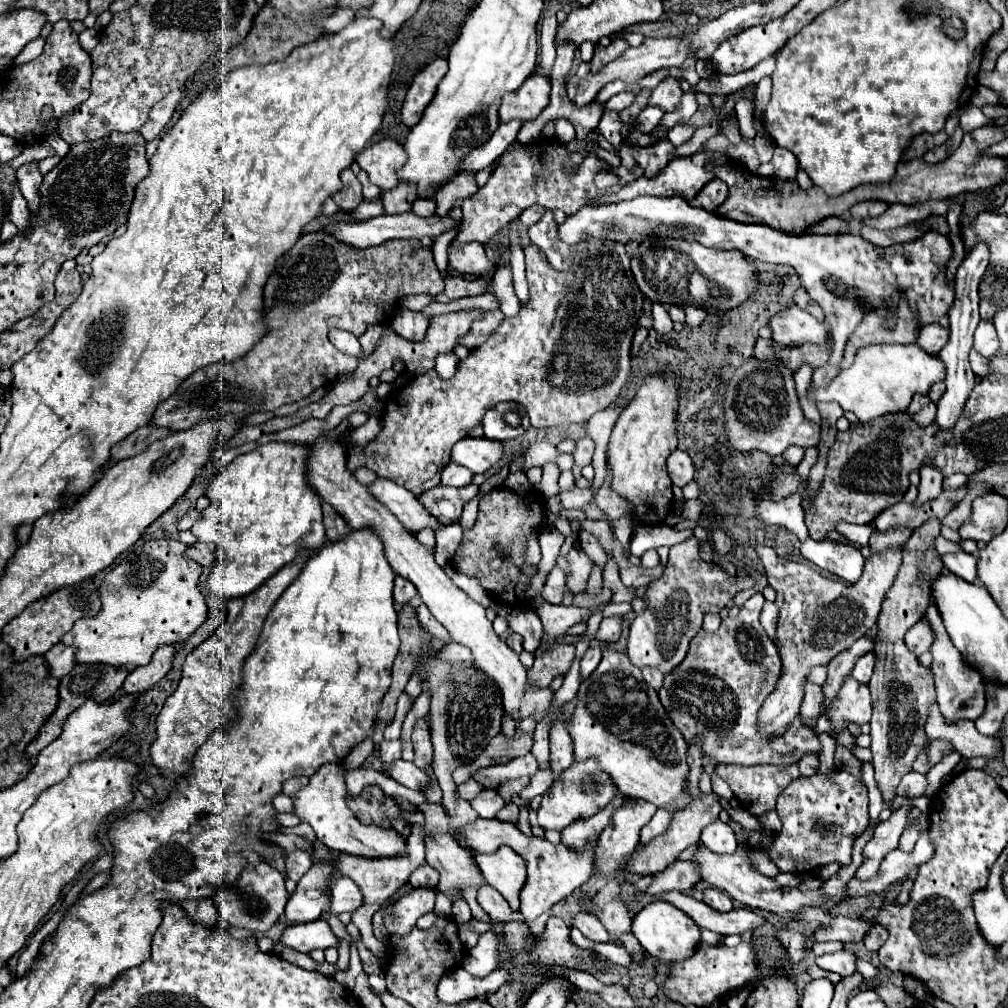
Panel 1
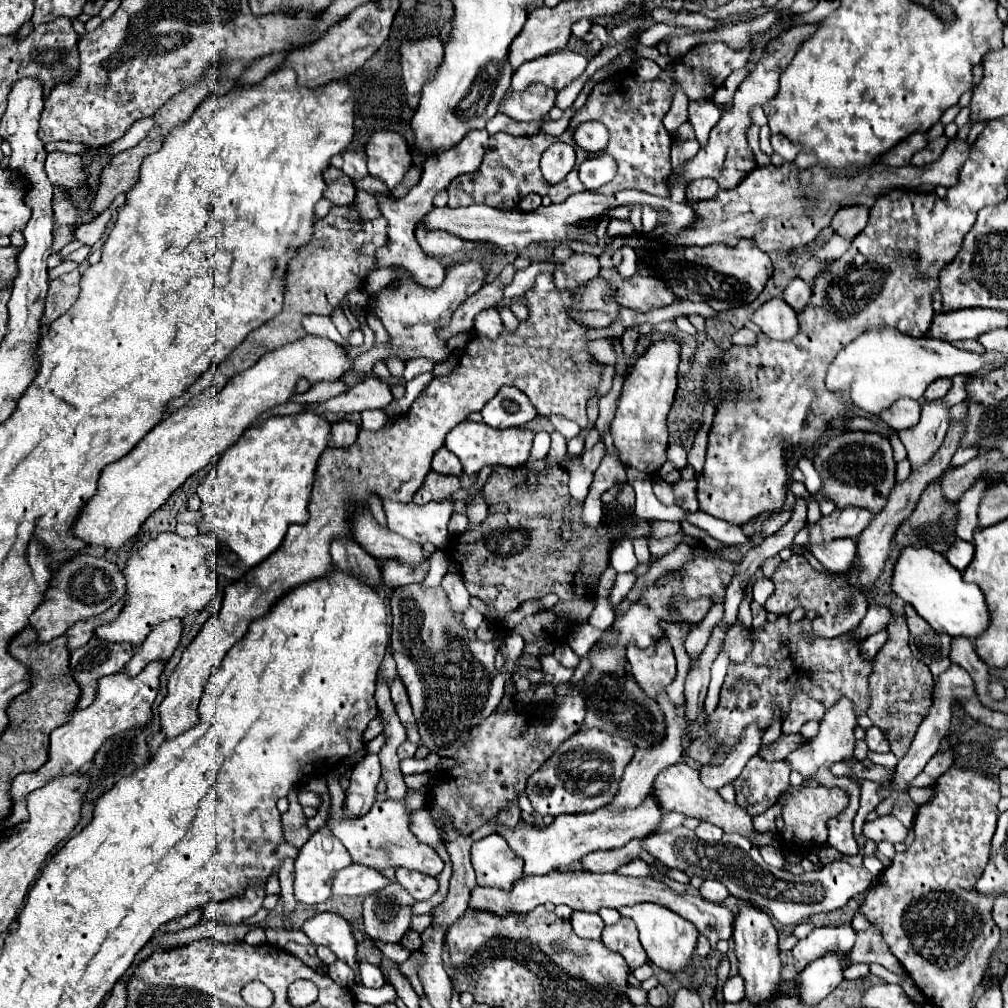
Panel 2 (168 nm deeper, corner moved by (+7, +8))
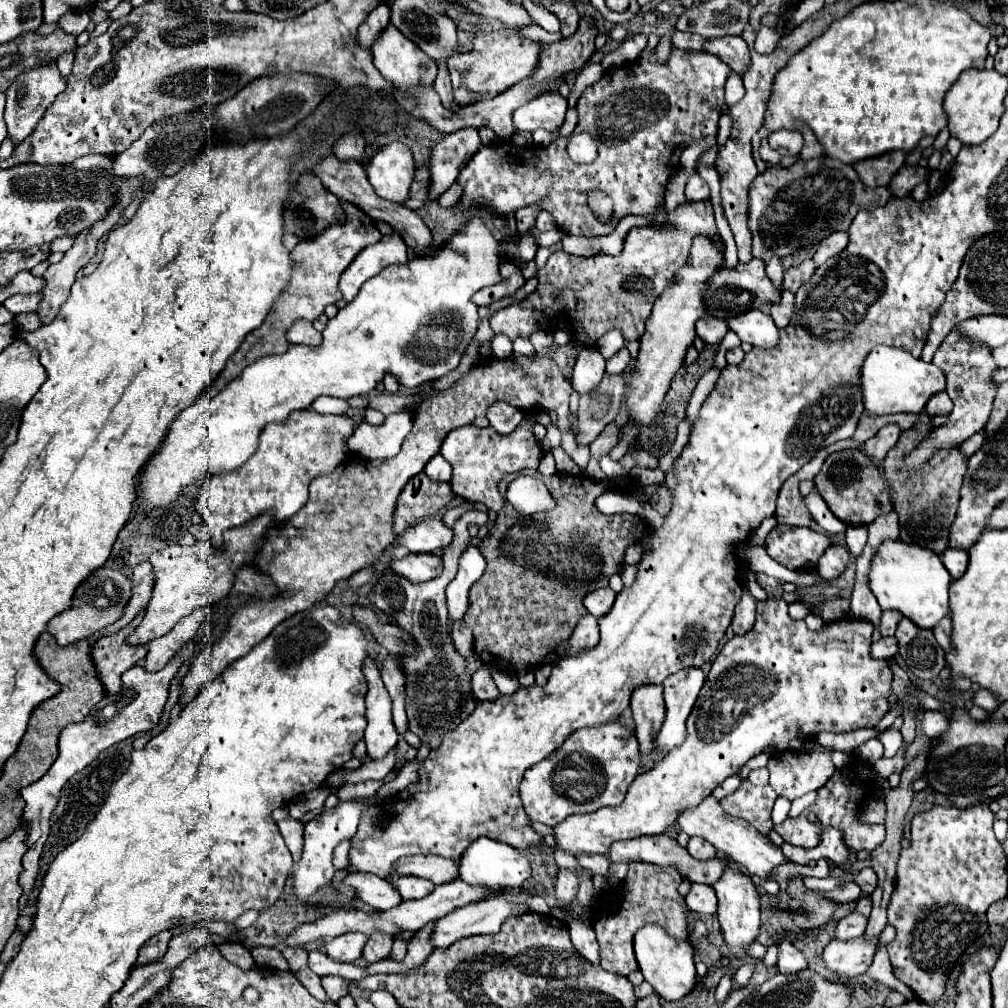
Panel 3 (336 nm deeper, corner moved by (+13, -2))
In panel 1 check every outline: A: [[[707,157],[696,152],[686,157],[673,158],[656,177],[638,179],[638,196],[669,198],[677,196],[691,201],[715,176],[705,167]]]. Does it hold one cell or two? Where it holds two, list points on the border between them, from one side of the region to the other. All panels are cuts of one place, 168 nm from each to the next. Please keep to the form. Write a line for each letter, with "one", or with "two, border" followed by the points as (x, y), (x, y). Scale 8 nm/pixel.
A: one

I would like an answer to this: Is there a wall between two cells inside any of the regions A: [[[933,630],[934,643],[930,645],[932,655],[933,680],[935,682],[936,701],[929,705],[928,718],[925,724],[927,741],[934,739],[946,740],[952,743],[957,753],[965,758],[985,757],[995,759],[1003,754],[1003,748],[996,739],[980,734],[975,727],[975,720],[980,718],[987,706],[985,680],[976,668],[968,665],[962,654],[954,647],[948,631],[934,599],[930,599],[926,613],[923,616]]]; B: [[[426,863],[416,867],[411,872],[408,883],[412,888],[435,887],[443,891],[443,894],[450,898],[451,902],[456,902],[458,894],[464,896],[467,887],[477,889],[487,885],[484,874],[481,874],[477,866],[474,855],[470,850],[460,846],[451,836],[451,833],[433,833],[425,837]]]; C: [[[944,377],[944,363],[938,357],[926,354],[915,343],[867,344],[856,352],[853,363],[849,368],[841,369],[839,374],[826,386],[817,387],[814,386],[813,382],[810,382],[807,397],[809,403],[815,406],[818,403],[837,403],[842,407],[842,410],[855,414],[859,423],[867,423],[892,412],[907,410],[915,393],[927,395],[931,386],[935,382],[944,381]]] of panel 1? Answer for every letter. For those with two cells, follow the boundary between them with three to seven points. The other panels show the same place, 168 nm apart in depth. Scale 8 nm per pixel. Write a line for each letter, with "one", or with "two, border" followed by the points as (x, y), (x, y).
A: two, border (936, 700), (939, 711), (949, 720), (964, 718), (974, 721)
B: two, border (426, 863), (438, 874), (436, 887)
C: one

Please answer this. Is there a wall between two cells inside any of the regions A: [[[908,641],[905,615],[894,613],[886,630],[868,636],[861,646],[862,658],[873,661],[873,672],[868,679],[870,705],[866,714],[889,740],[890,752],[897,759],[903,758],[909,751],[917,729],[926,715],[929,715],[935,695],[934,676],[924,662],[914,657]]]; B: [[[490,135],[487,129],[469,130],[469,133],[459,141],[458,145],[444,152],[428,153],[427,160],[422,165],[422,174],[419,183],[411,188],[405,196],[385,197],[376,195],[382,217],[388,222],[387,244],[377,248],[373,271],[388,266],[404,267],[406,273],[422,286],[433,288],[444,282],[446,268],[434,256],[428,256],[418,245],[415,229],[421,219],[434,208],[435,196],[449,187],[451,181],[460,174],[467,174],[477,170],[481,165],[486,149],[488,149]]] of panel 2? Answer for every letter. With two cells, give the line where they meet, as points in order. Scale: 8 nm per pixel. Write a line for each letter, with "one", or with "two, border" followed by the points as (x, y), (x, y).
A: two, border (886, 629), (889, 636), (873, 660)
B: one

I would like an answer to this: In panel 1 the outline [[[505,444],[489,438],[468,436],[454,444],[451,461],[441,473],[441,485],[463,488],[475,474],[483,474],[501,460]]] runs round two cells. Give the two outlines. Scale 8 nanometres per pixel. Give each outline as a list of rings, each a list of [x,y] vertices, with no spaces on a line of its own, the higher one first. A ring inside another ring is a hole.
[[[468,436],[454,444],[451,461],[468,468],[473,474],[483,474],[501,460],[505,444],[489,438]]]
[[[450,461],[441,473],[441,485],[463,488],[472,483],[472,479],[475,474],[473,474],[468,468],[464,466],[459,466],[456,463]]]

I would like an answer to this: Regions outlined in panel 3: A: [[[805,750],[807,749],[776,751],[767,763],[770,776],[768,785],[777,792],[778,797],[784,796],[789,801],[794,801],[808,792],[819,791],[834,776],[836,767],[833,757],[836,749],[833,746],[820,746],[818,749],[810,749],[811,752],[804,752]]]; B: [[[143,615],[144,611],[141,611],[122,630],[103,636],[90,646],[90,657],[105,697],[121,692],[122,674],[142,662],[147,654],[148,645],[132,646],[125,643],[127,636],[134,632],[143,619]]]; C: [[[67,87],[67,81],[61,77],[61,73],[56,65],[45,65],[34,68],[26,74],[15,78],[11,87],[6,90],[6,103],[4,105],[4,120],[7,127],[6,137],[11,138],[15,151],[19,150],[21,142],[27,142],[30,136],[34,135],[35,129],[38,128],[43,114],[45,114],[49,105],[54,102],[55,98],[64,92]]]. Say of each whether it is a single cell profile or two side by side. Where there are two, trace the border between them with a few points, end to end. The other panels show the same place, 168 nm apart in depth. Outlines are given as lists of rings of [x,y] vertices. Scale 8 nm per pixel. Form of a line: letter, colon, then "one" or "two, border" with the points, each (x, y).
A: one
B: one
C: one

